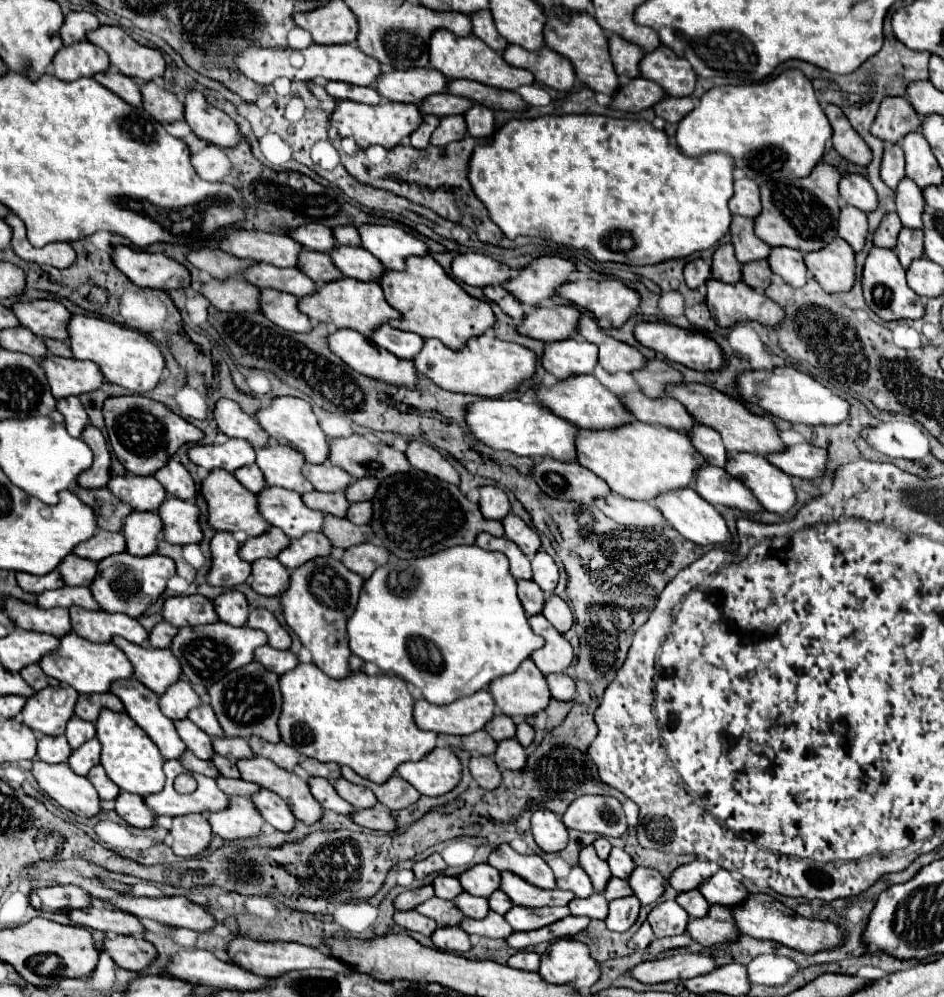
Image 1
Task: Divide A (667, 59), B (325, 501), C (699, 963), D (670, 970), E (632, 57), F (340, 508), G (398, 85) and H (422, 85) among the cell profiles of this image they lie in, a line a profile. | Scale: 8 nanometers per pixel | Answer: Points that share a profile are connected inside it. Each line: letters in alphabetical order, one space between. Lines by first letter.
A
B F
C D
E
G H

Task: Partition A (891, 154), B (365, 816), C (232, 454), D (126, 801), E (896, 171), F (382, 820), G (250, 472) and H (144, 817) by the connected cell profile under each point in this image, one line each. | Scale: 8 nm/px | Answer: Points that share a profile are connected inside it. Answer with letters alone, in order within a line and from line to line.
A E
B F
C
D H
G

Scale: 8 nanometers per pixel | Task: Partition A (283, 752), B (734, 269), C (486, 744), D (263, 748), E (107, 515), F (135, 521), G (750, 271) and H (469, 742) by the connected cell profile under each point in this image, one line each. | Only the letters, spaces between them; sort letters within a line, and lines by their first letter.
A D
B
C H
E
F
G

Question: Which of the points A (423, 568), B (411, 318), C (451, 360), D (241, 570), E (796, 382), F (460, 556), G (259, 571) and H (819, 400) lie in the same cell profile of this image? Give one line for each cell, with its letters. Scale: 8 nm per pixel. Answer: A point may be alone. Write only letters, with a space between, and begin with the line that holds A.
A F
B
C
D
E H
G

